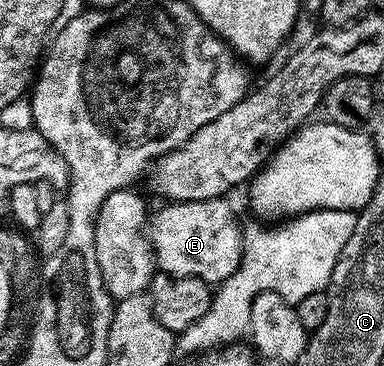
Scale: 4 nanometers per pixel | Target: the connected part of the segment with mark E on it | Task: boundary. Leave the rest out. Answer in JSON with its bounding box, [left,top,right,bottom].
[146,198,244,285]

